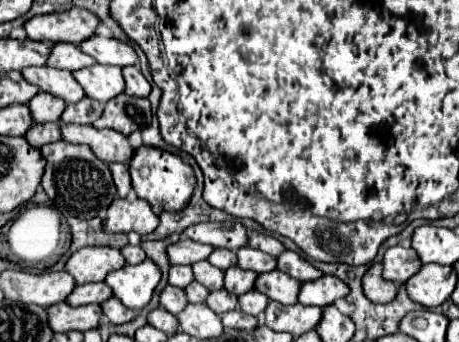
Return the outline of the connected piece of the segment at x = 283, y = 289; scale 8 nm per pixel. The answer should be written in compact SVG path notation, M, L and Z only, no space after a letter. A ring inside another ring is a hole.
M272 270L266 274L260 274L256 280L256 290L266 294L270 300L276 300L280 304L292 306L298 302L298 288L302 284L294 280L292 276L286 276L280 270Z

